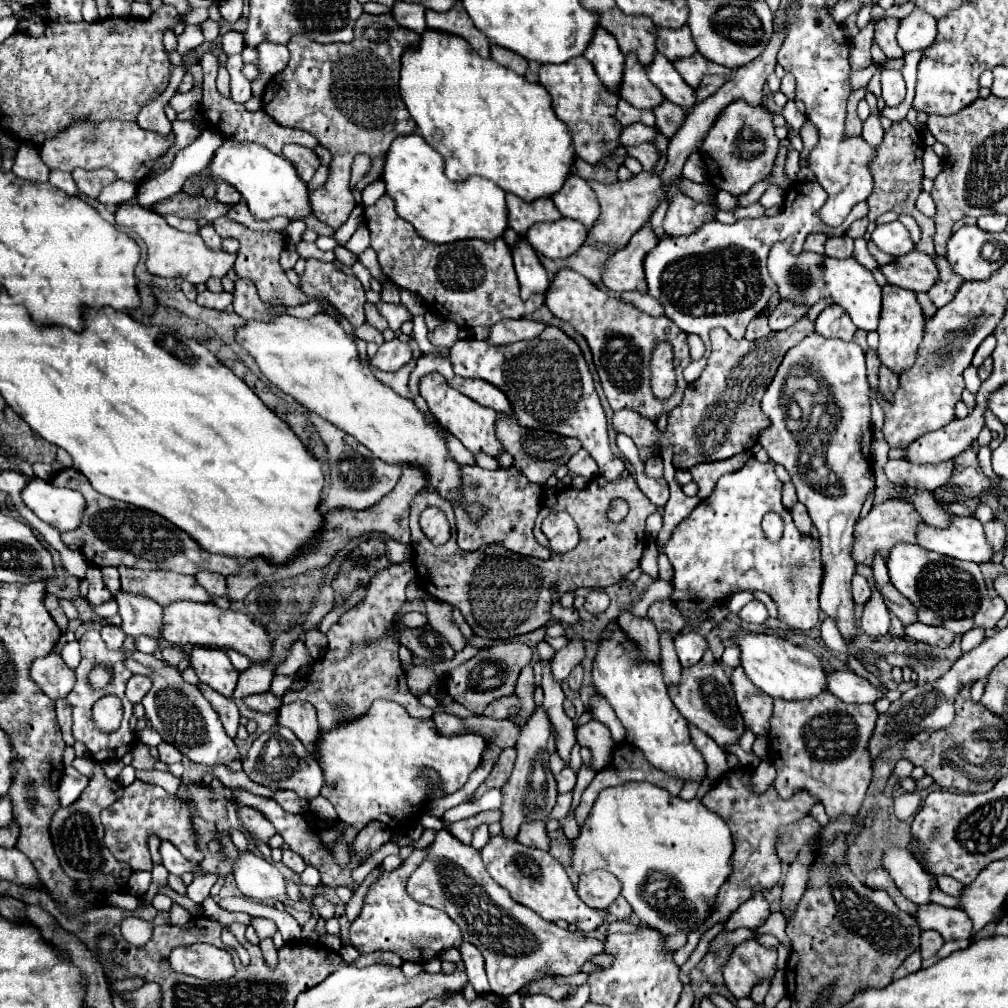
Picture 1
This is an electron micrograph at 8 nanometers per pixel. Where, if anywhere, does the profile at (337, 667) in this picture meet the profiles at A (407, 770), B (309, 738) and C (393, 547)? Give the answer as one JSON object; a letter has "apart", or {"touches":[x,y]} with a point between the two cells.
{"A":{"touches":[371,706]},"B":{"touches":[312,706]},"C":{"touches":[402,561]}}

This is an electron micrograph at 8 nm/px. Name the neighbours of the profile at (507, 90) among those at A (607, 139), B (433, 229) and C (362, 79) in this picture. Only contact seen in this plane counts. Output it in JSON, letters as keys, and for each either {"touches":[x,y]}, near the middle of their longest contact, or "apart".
{"A":{"touches":[559,117]},"B":{"touches":[463,180]},"C":{"touches":[398,85]}}

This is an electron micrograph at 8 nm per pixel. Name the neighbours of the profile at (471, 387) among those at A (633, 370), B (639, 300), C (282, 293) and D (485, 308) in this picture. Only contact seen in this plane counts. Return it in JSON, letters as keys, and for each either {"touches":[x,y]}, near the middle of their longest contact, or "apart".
{"A":"apart","B":"apart","C":"apart","D":"apart"}

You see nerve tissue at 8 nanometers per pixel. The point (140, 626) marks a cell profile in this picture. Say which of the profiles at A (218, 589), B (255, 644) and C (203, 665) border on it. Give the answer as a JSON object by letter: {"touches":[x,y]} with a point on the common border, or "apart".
{"A":"apart","B":{"touches":[163,621]},"C":"apart"}

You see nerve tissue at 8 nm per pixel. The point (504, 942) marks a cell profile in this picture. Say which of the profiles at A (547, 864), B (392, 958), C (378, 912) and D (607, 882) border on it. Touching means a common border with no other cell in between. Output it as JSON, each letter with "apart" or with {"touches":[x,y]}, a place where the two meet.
{"A":{"touches":[509,894]},"B":"apart","C":{"touches":[430,905]},"D":"apart"}

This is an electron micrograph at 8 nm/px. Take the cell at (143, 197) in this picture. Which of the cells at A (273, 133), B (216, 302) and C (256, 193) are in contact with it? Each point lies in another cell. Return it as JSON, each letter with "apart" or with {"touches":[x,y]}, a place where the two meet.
{"A":{"touches":[217,131]},"B":"apart","C":{"touches":[215,153]}}

